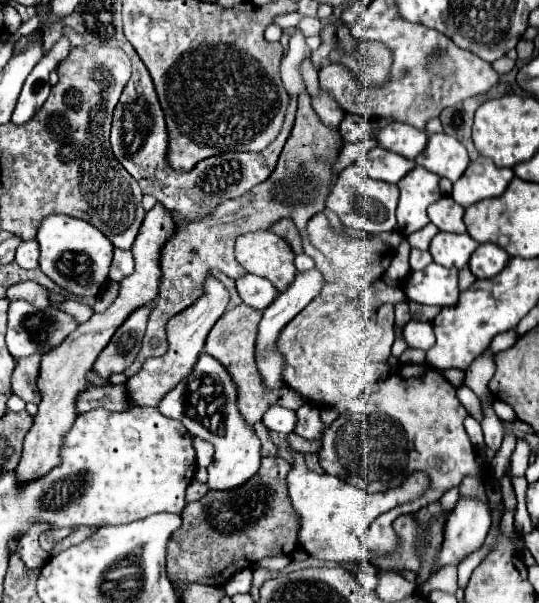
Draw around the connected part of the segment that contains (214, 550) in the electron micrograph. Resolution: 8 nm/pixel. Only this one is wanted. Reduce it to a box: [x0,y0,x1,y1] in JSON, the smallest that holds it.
[167,457,299,587]

